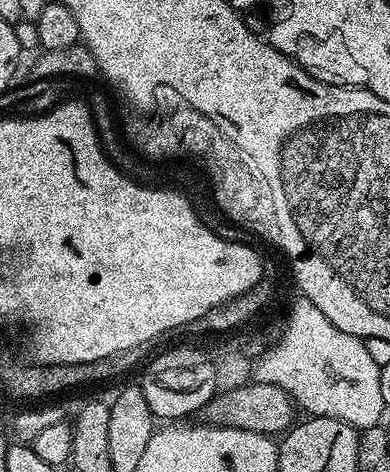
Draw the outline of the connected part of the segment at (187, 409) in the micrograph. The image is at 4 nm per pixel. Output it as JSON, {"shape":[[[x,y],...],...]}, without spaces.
{"shape":[[[183,346],[170,348],[162,352],[150,365],[145,365],[146,373],[142,376],[140,387],[144,398],[148,398],[148,406],[152,414],[162,422],[178,422],[183,418],[190,418],[193,412],[201,413],[209,400],[215,394],[211,388],[214,386],[214,372],[205,357],[196,358],[186,352]]]}

